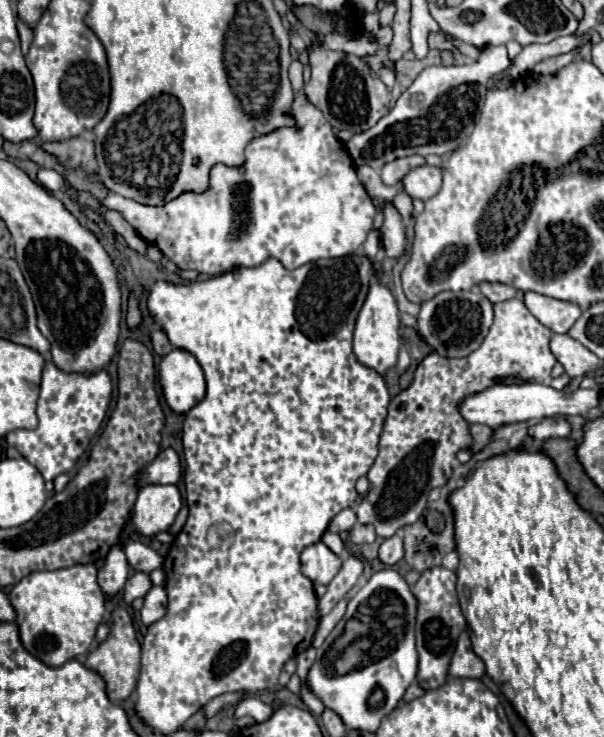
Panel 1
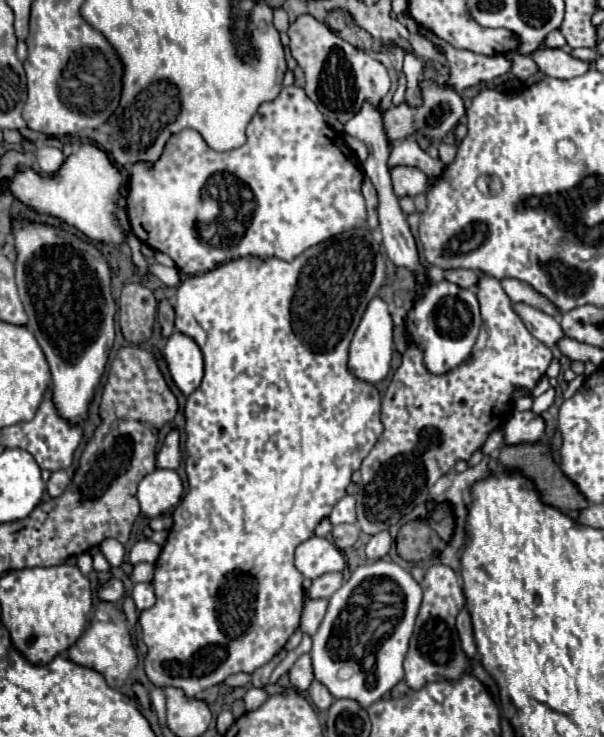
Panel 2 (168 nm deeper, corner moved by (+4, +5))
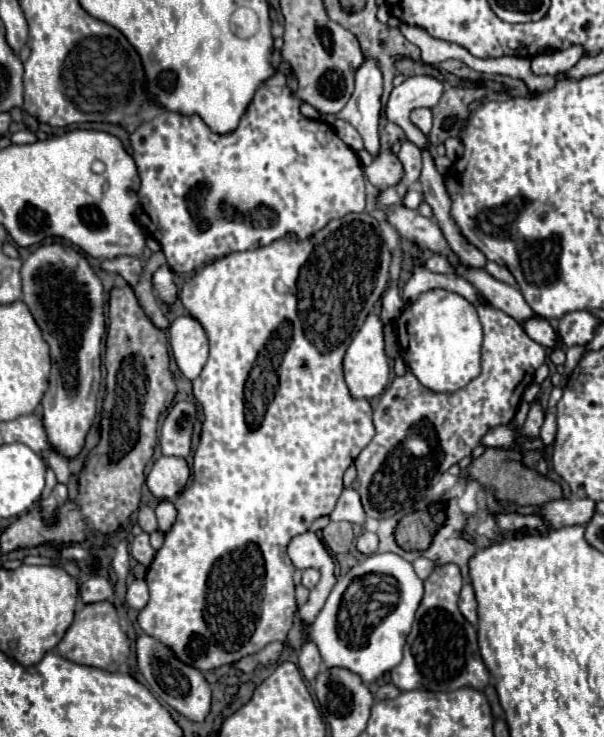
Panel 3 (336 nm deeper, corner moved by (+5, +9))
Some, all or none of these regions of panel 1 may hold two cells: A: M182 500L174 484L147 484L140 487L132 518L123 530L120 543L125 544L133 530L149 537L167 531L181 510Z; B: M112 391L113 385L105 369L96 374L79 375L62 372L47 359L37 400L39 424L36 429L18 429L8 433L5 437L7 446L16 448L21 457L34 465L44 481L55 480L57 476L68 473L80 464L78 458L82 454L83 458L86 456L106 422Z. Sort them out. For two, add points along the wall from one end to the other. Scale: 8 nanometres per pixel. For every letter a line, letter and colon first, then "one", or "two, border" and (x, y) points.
A: one
B: one

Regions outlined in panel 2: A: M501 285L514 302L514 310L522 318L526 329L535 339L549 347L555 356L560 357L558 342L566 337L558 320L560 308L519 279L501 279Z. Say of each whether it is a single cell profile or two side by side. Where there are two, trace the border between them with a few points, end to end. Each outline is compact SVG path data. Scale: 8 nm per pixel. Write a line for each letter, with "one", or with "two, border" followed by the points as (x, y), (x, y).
A: two, border (514, 303), (521, 302), (533, 306), (557, 319)

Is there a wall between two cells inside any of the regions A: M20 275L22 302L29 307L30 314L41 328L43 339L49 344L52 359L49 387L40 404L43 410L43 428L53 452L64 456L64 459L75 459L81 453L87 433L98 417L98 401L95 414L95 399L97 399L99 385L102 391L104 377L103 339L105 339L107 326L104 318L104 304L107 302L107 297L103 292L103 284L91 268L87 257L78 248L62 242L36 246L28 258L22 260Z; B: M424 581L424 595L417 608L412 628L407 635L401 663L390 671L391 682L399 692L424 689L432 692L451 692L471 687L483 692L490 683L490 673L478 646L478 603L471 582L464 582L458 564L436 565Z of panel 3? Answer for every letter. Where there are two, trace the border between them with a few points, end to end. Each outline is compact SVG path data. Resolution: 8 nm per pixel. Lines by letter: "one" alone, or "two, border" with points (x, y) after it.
A: one
B: two, border (465, 583), (459, 592), (457, 605), (464, 617), (474, 625)

